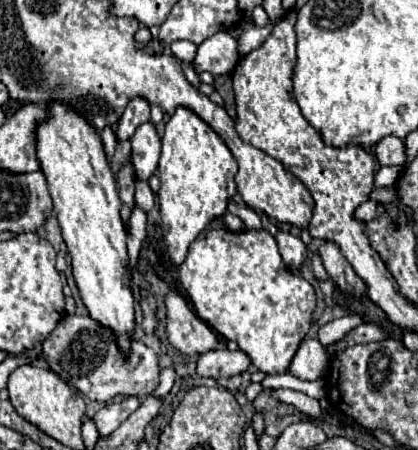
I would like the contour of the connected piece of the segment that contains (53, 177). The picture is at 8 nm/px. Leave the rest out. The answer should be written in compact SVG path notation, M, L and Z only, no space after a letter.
M50 104L48 108L50 118L42 122L36 130L38 134L38 148L36 156L40 160L42 172L46 176L50 196L54 202L54 214L60 222L64 242L68 246L68 254L72 258L72 274L74 282L78 286L80 298L84 306L88 308L88 314L92 320L100 322L102 326L108 326L114 336L118 348L128 356L130 342L134 336L134 294L132 294L132 272L130 272L130 258L126 250L126 228L120 218L122 202L118 198L116 180L110 172L110 164L104 156L102 138L96 134L96 130L76 112L72 112L64 104Z

